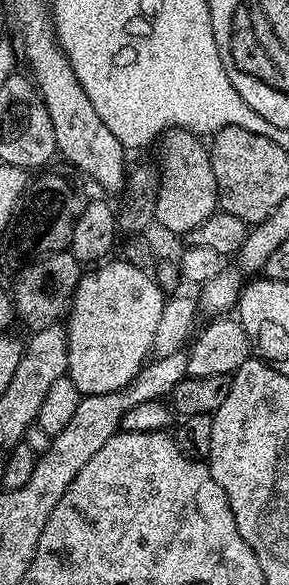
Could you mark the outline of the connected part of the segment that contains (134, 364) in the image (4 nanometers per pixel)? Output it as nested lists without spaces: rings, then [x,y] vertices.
[[[114,260],[106,261],[104,264],[90,269],[93,270],[90,274],[89,271],[82,273],[81,279],[73,289],[71,301],[67,306],[67,319],[69,318],[65,332],[65,335],[67,336],[67,364],[69,365],[67,377],[73,381],[75,388],[79,388],[79,392],[83,396],[88,394],[111,393],[122,389],[124,386],[128,386],[138,372],[140,372],[141,367],[146,365],[150,355],[154,353],[153,341],[159,332],[159,320],[163,320],[163,308],[167,301],[167,294],[161,283],[157,281],[156,277],[154,277],[150,271],[141,270],[135,264],[131,264],[130,262],[124,260],[118,260],[118,262],[113,261]]]

